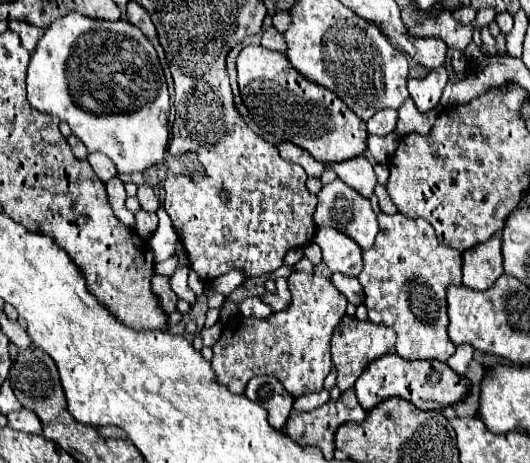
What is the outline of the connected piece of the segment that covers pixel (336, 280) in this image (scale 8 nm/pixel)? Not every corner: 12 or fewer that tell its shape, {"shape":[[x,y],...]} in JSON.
{"shape":[[333,274],[333,286],[355,306],[363,304],[357,278]]}

